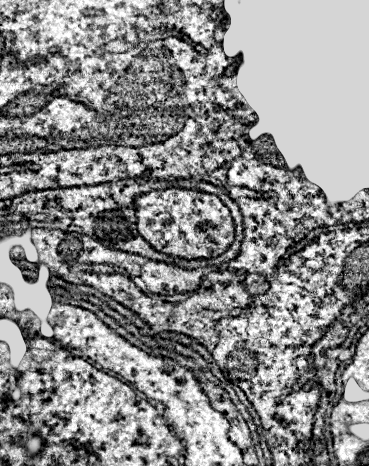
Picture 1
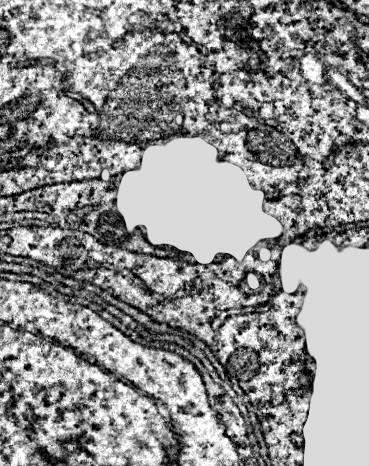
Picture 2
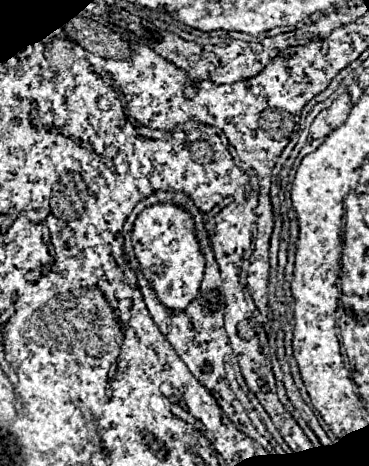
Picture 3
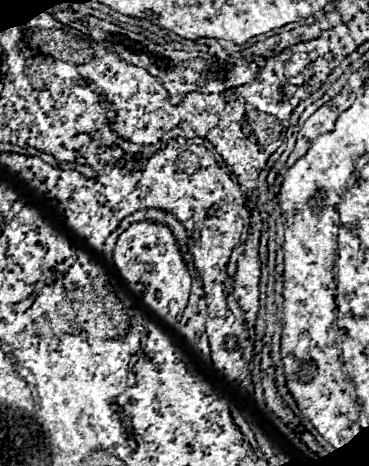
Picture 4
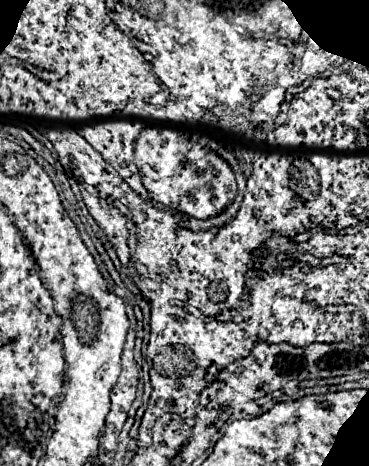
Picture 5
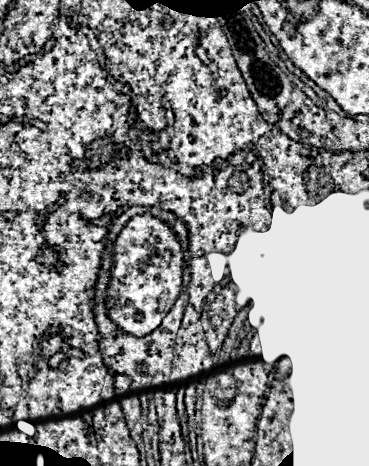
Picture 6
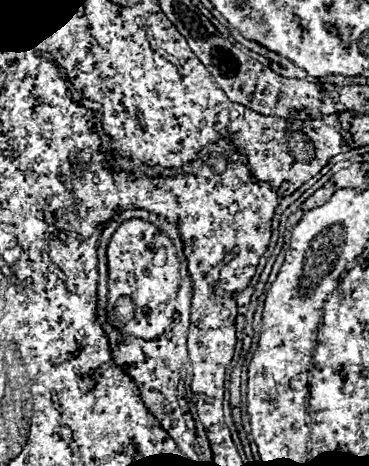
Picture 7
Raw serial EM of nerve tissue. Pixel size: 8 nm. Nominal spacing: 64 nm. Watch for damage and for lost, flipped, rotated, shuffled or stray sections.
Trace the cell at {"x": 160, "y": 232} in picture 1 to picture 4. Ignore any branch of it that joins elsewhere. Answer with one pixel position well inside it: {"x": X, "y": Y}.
{"x": 158, "y": 280}

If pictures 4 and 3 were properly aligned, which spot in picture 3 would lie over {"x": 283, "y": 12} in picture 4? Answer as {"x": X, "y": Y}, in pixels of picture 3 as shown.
{"x": 296, "y": 10}

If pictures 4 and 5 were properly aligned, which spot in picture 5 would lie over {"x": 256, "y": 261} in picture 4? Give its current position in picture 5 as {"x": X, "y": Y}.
{"x": 108, "y": 239}

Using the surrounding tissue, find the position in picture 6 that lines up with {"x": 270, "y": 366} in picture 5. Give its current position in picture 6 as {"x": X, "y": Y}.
{"x": 278, "y": 98}

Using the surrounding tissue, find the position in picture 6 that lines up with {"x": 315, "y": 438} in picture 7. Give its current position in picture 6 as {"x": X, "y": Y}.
{"x": 262, "y": 451}

